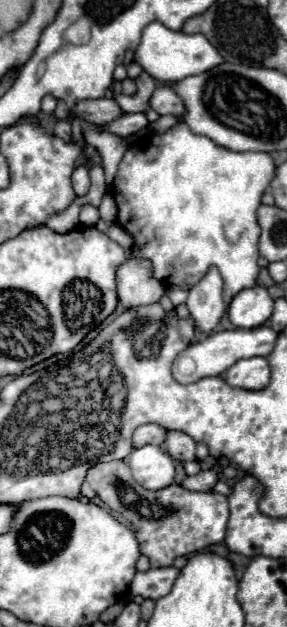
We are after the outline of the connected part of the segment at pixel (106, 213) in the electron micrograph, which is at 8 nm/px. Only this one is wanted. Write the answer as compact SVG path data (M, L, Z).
M110 194L104 196L104 200L102 200L102 204L100 204L98 210L100 210L100 218L104 222L116 224L116 212L118 212L118 208L116 208L116 202L114 202L114 198Z

